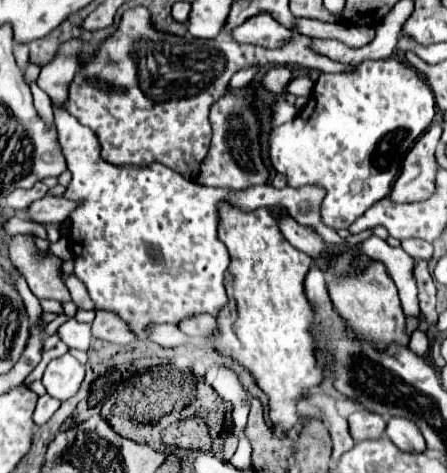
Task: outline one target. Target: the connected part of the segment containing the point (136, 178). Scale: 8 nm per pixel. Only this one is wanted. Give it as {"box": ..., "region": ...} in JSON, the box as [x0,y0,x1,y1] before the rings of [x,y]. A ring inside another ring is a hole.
{"box":[38,40,420,338],"region":[[[70,40],[62,44],[60,54],[54,62],[42,66],[38,76],[38,86],[50,96],[54,110],[54,124],[58,128],[58,140],[72,172],[72,182],[66,190],[66,198],[82,200],[82,208],[74,210],[72,216],[72,254],[74,254],[74,274],[84,282],[94,308],[114,312],[120,316],[138,338],[146,338],[150,326],[156,324],[180,324],[186,318],[200,314],[210,314],[218,318],[220,310],[228,304],[224,290],[224,272],[228,268],[230,256],[226,246],[218,240],[218,202],[226,200],[238,204],[242,210],[256,208],[282,208],[298,224],[316,230],[328,246],[352,250],[370,260],[380,260],[394,284],[398,286],[404,312],[420,314],[418,288],[416,288],[416,260],[402,248],[392,248],[386,240],[376,236],[362,244],[346,244],[334,228],[322,222],[320,206],[326,196],[324,188],[318,184],[276,190],[272,184],[254,186],[242,192],[230,192],[224,188],[202,186],[194,180],[182,178],[178,172],[162,166],[150,164],[146,168],[118,168],[100,158],[98,138],[90,128],[82,126],[66,108],[68,90],[78,74],[80,66],[76,62],[76,52],[82,42]]]}

